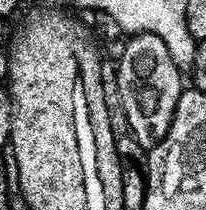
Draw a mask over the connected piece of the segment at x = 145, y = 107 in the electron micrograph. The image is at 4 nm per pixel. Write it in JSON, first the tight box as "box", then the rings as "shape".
{"box":[116,35,184,150],"shape":[[[157,35],[129,39],[116,74],[118,100],[124,108],[125,127],[144,150],[157,148],[173,128],[174,114],[184,93],[182,72],[170,55],[166,42]]]}

